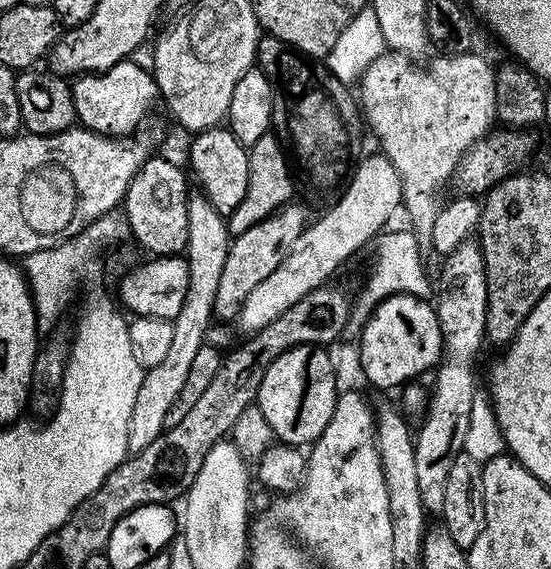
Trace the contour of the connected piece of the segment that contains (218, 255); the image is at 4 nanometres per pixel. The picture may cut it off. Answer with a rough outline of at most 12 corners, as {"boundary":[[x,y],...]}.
{"boundary":[[201,191],[189,198],[187,299],[167,356],[144,370],[130,454],[165,430],[215,321],[231,240]]}

